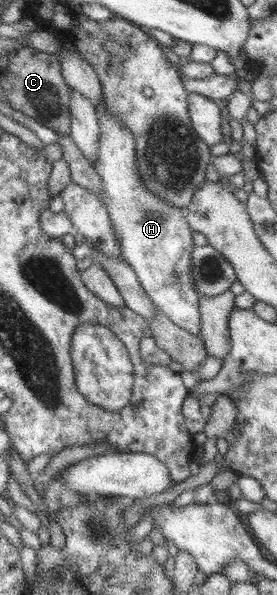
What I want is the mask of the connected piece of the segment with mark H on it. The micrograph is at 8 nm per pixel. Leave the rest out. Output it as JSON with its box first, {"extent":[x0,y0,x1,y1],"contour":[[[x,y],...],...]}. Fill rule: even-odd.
{"extent":[93,108,199,335],"contour":[[[97,108],[98,141],[93,171],[101,181],[99,201],[105,205],[119,255],[138,280],[141,289],[155,309],[171,324],[197,335],[199,332],[199,302],[191,279],[189,257],[194,244],[191,229],[184,220],[183,210],[171,206],[145,188],[137,172],[135,142],[125,124],[121,124],[105,108]]]}

